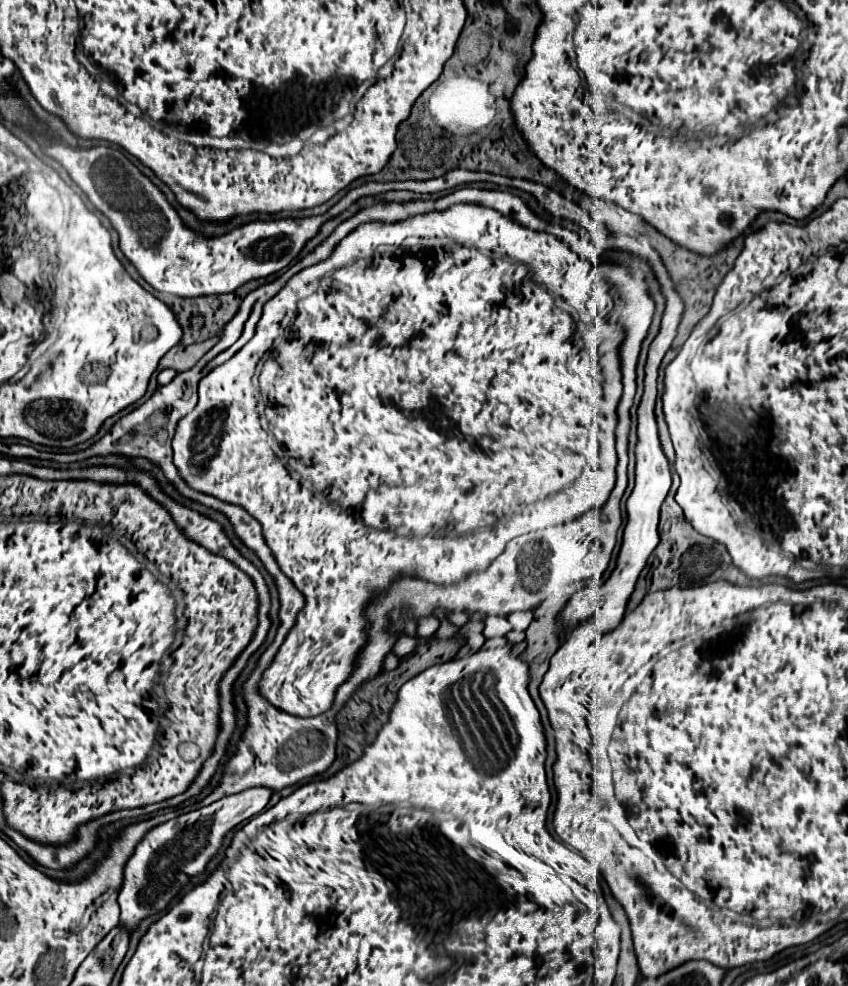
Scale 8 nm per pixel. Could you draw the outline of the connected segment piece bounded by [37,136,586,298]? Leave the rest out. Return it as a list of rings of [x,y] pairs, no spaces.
[[[47,136],[37,138],[43,146],[45,154],[55,158],[63,164],[71,176],[71,180],[89,196],[93,206],[105,214],[113,228],[119,232],[119,242],[123,254],[131,260],[131,264],[139,270],[139,274],[159,292],[171,292],[181,298],[193,296],[207,296],[207,294],[227,294],[237,290],[249,280],[267,278],[283,268],[287,268],[305,244],[319,234],[321,226],[345,212],[353,202],[365,196],[377,196],[389,190],[411,190],[417,194],[435,194],[441,190],[449,190],[461,184],[471,182],[493,182],[503,188],[519,188],[537,198],[537,202],[553,216],[572,222],[585,221],[582,209],[574,202],[564,198],[561,194],[549,190],[547,186],[539,186],[533,182],[519,182],[517,178],[499,178],[493,174],[479,174],[469,170],[451,170],[443,178],[433,178],[427,182],[367,182],[337,202],[327,214],[313,216],[313,218],[285,218],[285,220],[271,220],[271,222],[251,222],[239,228],[233,228],[229,234],[221,238],[203,238],[193,230],[185,228],[179,214],[171,208],[165,200],[163,192],[143,176],[137,166],[133,166],[125,154],[119,150],[111,150],[105,146],[97,148],[71,148],[61,140],[49,140]]]

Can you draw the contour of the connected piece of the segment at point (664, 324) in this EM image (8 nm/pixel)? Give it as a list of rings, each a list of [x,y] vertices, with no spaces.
[[[635,234],[633,238],[617,238],[617,248],[647,260],[649,268],[653,270],[661,292],[665,296],[665,312],[661,316],[661,330],[657,334],[657,338],[653,340],[653,344],[649,346],[649,356],[647,356],[647,364],[645,364],[645,394],[641,400],[641,406],[637,410],[639,414],[639,426],[637,426],[637,434],[639,434],[639,442],[635,448],[637,454],[637,478],[635,478],[635,488],[627,500],[627,526],[625,526],[625,534],[623,534],[623,546],[617,558],[617,566],[613,570],[613,574],[609,576],[609,580],[601,586],[601,608],[599,612],[591,618],[591,624],[595,626],[597,632],[607,634],[613,630],[613,626],[617,626],[623,616],[625,616],[625,606],[627,600],[635,588],[635,582],[641,574],[641,570],[647,564],[647,558],[651,556],[651,552],[655,550],[655,546],[659,544],[659,534],[657,534],[657,522],[659,522],[659,508],[663,504],[663,500],[667,498],[667,492],[671,488],[671,472],[669,472],[669,462],[667,456],[663,454],[661,442],[659,442],[659,430],[657,430],[657,420],[655,420],[655,402],[657,402],[657,378],[659,378],[659,364],[665,356],[665,352],[671,348],[671,342],[677,334],[677,326],[679,326],[679,314],[683,312],[683,304],[675,298],[675,294],[671,294],[671,278],[667,278],[667,270],[663,270],[663,262],[659,262],[659,254],[655,254],[655,250],[651,248],[651,244],[647,242],[647,238],[643,238],[643,234]]]

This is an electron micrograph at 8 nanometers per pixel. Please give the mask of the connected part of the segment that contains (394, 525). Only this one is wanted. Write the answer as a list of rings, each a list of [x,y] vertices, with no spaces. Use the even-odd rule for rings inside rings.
[[[457,204],[457,206],[451,206],[451,208],[447,208],[447,212],[437,212],[437,214],[423,214],[423,216],[415,216],[415,218],[413,218],[413,220],[407,220],[407,222],[401,222],[401,224],[375,224],[375,222],[369,222],[369,224],[363,224],[363,226],[359,226],[359,228],[357,228],[357,230],[353,230],[353,232],[351,232],[351,234],[349,234],[349,236],[347,236],[347,238],[345,238],[345,240],[343,240],[343,242],[341,242],[341,244],[339,244],[339,246],[337,246],[337,248],[335,248],[335,254],[331,254],[331,258],[329,258],[329,260],[327,260],[327,262],[321,262],[321,264],[319,264],[319,266],[311,266],[311,268],[305,268],[305,270],[303,270],[303,272],[299,272],[299,274],[295,274],[295,276],[293,276],[293,278],[291,278],[291,280],[289,280],[289,282],[287,282],[287,286],[285,286],[285,288],[283,288],[283,290],[281,290],[281,292],[279,292],[279,294],[277,294],[277,296],[275,296],[275,298],[271,298],[271,300],[269,300],[269,302],[267,302],[267,304],[265,304],[265,305],[264,305],[264,307],[263,307],[263,313],[262,313],[262,316],[261,316],[261,318],[260,318],[260,320],[259,320],[259,322],[258,322],[258,323],[257,323],[257,326],[256,326],[256,330],[255,330],[255,336],[253,336],[253,338],[251,338],[251,340],[249,340],[249,342],[247,342],[247,344],[245,344],[245,346],[243,346],[243,348],[241,348],[241,350],[239,350],[239,352],[237,352],[237,354],[235,354],[235,356],[233,356],[233,358],[231,358],[231,360],[229,360],[229,362],[225,362],[225,364],[223,364],[223,366],[217,366],[217,368],[215,368],[215,370],[213,370],[213,372],[209,372],[209,374],[207,374],[207,376],[205,376],[205,378],[203,378],[203,380],[201,380],[201,382],[199,382],[199,404],[197,404],[197,406],[195,406],[195,410],[193,410],[193,412],[191,412],[191,414],[187,414],[187,416],[185,416],[185,418],[183,418],[183,420],[181,420],[181,422],[179,422],[179,426],[177,426],[177,434],[175,434],[175,438],[173,438],[173,464],[175,464],[175,468],[177,468],[177,472],[179,472],[179,476],[181,476],[181,478],[183,478],[183,480],[185,480],[185,482],[187,482],[187,486],[191,486],[191,488],[193,488],[193,490],[197,490],[197,492],[203,492],[203,494],[209,494],[209,496],[213,496],[213,498],[217,498],[217,500],[221,500],[221,502],[229,502],[229,504],[235,504],[235,506],[241,506],[241,508],[243,508],[243,510],[245,510],[245,512],[247,512],[247,514],[251,514],[251,516],[253,516],[253,520],[255,520],[255,522],[259,522],[259,530],[261,530],[261,534],[262,534],[262,528],[263,528],[263,546],[265,546],[265,550],[263,550],[263,552],[261,552],[261,558],[259,558],[259,560],[261,560],[261,562],[263,562],[263,566],[265,566],[265,570],[267,570],[267,572],[269,572],[269,574],[271,574],[271,576],[273,576],[273,580],[275,580],[275,586],[277,586],[277,592],[279,592],[279,604],[281,604],[281,608],[279,608],[279,620],[281,620],[281,624],[279,624],[279,628],[277,628],[277,634],[275,634],[275,638],[285,638],[285,636],[287,636],[287,638],[285,638],[285,642],[283,642],[283,644],[281,644],[281,648],[279,648],[279,650],[277,650],[277,654],[271,654],[271,650],[267,650],[267,654],[261,654],[261,656],[259,656],[259,662],[257,662],[257,666],[255,666],[255,668],[253,668],[253,672],[251,672],[251,674],[249,674],[249,676],[247,676],[247,680],[245,680],[245,682],[243,682],[243,684],[241,684],[241,694],[243,694],[243,698],[245,698],[245,704],[247,704],[247,728],[245,728],[245,732],[243,732],[243,736],[241,736],[241,738],[243,738],[243,740],[245,740],[245,742],[247,742],[247,744],[281,744],[281,746],[283,746],[283,742],[287,742],[287,740],[289,740],[289,738],[291,738],[291,736],[295,736],[295,734],[297,734],[297,726],[299,726],[299,722],[297,722],[297,720],[295,720],[295,718],[291,718],[291,716],[299,716],[299,718],[309,718],[309,716],[319,716],[319,714],[323,714],[323,712],[325,712],[325,710],[329,710],[329,708],[331,708],[331,702],[333,702],[333,696],[335,696],[335,699],[334,699],[334,702],[333,702],[333,705],[332,705],[332,706],[335,706],[335,700],[339,700],[339,684],[341,684],[341,682],[345,682],[345,678],[347,678],[347,676],[349,676],[349,672],[351,672],[351,666],[353,666],[353,660],[355,660],[355,654],[357,654],[357,648],[359,648],[359,646],[363,646],[363,645],[364,645],[364,644],[365,644],[365,642],[366,642],[366,634],[365,634],[365,633],[364,633],[364,632],[365,632],[365,631],[366,631],[366,629],[367,629],[367,628],[368,628],[368,625],[369,625],[369,621],[368,621],[368,619],[367,619],[367,616],[366,616],[366,613],[365,613],[365,611],[363,611],[363,610],[364,610],[364,608],[366,608],[366,611],[367,611],[367,614],[368,614],[368,618],[369,618],[369,620],[370,620],[370,628],[369,628],[369,629],[368,629],[368,630],[367,630],[367,642],[369,642],[369,640],[371,640],[371,634],[373,634],[373,630],[375,630],[375,632],[387,632],[387,634],[397,634],[397,633],[391,633],[391,632],[389,632],[389,633],[388,633],[388,631],[387,631],[387,630],[388,630],[388,627],[389,627],[389,623],[390,623],[390,621],[391,621],[391,619],[390,619],[390,618],[389,618],[389,616],[390,616],[390,614],[391,614],[391,612],[392,612],[392,611],[394,611],[394,610],[395,610],[395,609],[398,609],[398,608],[395,608],[395,604],[397,604],[397,602],[393,602],[393,600],[391,600],[391,596],[395,596],[395,598],[397,598],[397,596],[399,596],[399,594],[401,594],[401,592],[405,592],[405,588],[407,588],[407,586],[405,586],[405,580],[403,580],[403,578],[401,578],[401,579],[400,579],[400,580],[399,580],[399,581],[398,581],[398,582],[393,582],[393,580],[397,580],[397,576],[395,576],[395,574],[399,574],[399,572],[401,572],[401,574],[419,574],[419,576],[421,576],[421,574],[423,574],[423,578],[425,578],[425,580],[431,580],[431,582],[435,582],[435,584],[453,584],[453,582],[459,582],[459,580],[463,580],[463,578],[465,578],[465,576],[467,576],[467,574],[469,574],[469,572],[475,572],[475,570],[483,570],[483,568],[487,568],[487,566],[489,566],[489,564],[491,564],[491,562],[493,562],[493,560],[495,560],[495,558],[497,558],[497,556],[499,556],[499,554],[501,554],[501,552],[503,552],[503,550],[505,550],[505,544],[507,544],[507,542],[509,542],[509,540],[511,540],[511,538],[517,538],[517,536],[519,536],[519,534],[525,534],[525,532],[531,532],[531,530],[541,530],[541,528],[547,528],[547,526],[557,526],[557,524],[565,524],[565,522],[571,522],[571,520],[575,520],[575,518],[579,518],[579,516],[581,516],[581,514],[583,514],[583,512],[585,512],[585,510],[587,510],[587,508],[599,508],[599,506],[601,506],[601,504],[603,504],[603,502],[607,502],[607,498],[609,498],[609,494],[611,494],[611,490],[613,490],[613,486],[615,486],[615,482],[616,482],[616,466],[617,466],[617,454],[616,454],[616,449],[615,449],[615,429],[616,429],[616,426],[617,426],[617,421],[618,421],[618,417],[617,417],[617,406],[618,406],[618,404],[619,404],[619,398],[621,398],[621,390],[623,390],[623,386],[621,386],[621,370],[619,370],[619,344],[621,344],[621,338],[623,338],[623,334],[621,334],[621,328],[620,328],[620,326],[618,326],[618,325],[617,325],[617,324],[614,324],[614,323],[611,323],[611,322],[610,322],[610,321],[608,321],[608,320],[607,320],[607,319],[606,319],[606,318],[605,318],[605,317],[604,317],[604,314],[602,314],[602,315],[597,315],[597,316],[598,316],[598,317],[597,317],[597,319],[598,319],[598,320],[599,320],[599,333],[598,333],[598,332],[595,332],[595,333],[594,333],[594,332],[593,332],[593,330],[592,330],[592,329],[593,329],[593,325],[591,325],[591,323],[593,323],[593,316],[592,316],[592,314],[591,314],[591,313],[593,313],[593,312],[591,312],[591,311],[588,311],[588,310],[587,310],[587,306],[586,306],[586,301],[587,301],[587,300],[588,300],[588,299],[590,299],[590,300],[591,300],[591,301],[592,301],[592,302],[593,302],[593,303],[592,303],[592,305],[593,305],[593,306],[596,306],[596,303],[603,303],[603,299],[607,299],[607,301],[608,301],[608,303],[609,303],[609,304],[610,304],[610,308],[611,308],[611,307],[612,307],[612,306],[613,306],[613,300],[614,300],[614,298],[613,298],[613,291],[612,291],[612,289],[611,289],[611,288],[610,288],[610,287],[605,287],[605,289],[604,289],[604,294],[596,294],[596,285],[594,285],[594,284],[595,284],[595,282],[594,282],[594,280],[593,280],[593,279],[591,279],[591,278],[590,278],[590,277],[588,277],[588,275],[589,275],[589,272],[591,272],[591,266],[589,266],[589,262],[585,262],[585,260],[581,260],[581,262],[577,262],[577,260],[575,260],[575,254],[573,254],[573,252],[571,252],[571,250],[569,250],[569,248],[567,248],[567,245],[566,245],[566,244],[565,244],[565,243],[564,243],[564,242],[562,242],[562,241],[561,241],[561,240],[559,240],[559,239],[558,239],[558,238],[555,238],[555,236],[551,236],[551,234],[539,234],[539,232],[533,232],[533,230],[527,230],[527,228],[523,228],[523,226],[519,226],[519,224],[517,224],[517,222],[515,222],[515,226],[511,226],[511,220],[509,220],[509,218],[503,218],[503,214],[497,214],[497,212],[495,212],[495,210],[487,210],[487,208],[483,208],[483,206],[475,206],[475,204]],[[505,260],[517,260],[517,262],[519,262],[519,264],[523,264],[523,266],[527,266],[527,270],[529,270],[529,276],[531,276],[531,278],[527,278],[527,270],[523,270],[523,266],[519,266],[519,264],[511,264],[511,262],[505,262]],[[423,350],[435,350],[435,354],[439,354],[439,358],[443,358],[443,354],[451,354],[451,370],[435,370],[435,366],[431,366],[431,370],[427,370],[427,386],[423,386]],[[259,362],[263,362],[263,366],[261,366],[261,372],[259,372],[259,388],[257,388],[257,390],[259,390],[259,394],[249,394],[249,392],[247,392],[247,390],[253,390],[253,384],[251,384],[251,378],[253,378],[253,374],[255,374],[255,368],[257,368],[257,364],[259,364]],[[261,426],[263,426],[263,430],[267,430],[267,434],[271,434],[271,438],[275,438],[275,442],[277,442],[277,454],[279,454],[279,458],[283,458],[283,466],[287,466],[287,470],[291,470],[291,478],[279,478],[279,474],[281,474],[281,470],[277,470],[277,454],[275,454],[275,442],[263,442],[263,434],[261,434],[261,432],[259,432],[259,428],[261,428]],[[363,454],[399,454],[399,458],[387,458],[387,462],[379,462],[379,466],[375,466],[375,474],[367,474],[367,458],[363,458]],[[295,478],[299,478],[299,480],[309,480],[309,482],[307,482],[307,490],[303,490],[303,486],[299,486],[299,482],[295,482]],[[319,478],[323,478],[323,486],[327,486],[327,488],[331,488],[331,490],[327,490],[327,488],[317,488],[317,486],[315,486],[315,484],[313,484],[313,482],[319,482]],[[339,490],[343,490],[343,494],[347,494],[347,498],[343,498],[343,506],[347,506],[347,510],[351,510],[351,514],[347,514],[347,510],[339,510],[339,506],[335,506],[335,498],[331,498],[331,494],[339,494]],[[389,582],[393,582],[393,585],[392,585],[392,586],[391,586],[391,587],[389,587],[389,588],[388,588],[388,589],[387,589],[387,590],[386,590],[386,591],[385,591],[385,592],[383,592],[383,593],[380,593],[380,594],[377,594],[377,596],[376,596],[376,597],[375,597],[375,598],[374,598],[374,600],[373,600],[373,601],[372,601],[372,602],[371,602],[371,603],[370,603],[370,604],[369,604],[369,605],[368,605],[368,606],[365,606],[365,604],[367,604],[367,602],[369,602],[369,598],[371,598],[371,596],[373,596],[373,594],[375,594],[375,592],[379,592],[379,590],[383,590],[383,588],[385,588],[385,586],[387,586],[387,584],[389,584]],[[323,608],[331,608],[331,618],[327,618],[327,616],[325,616],[325,612],[323,612]],[[257,680],[259,680],[259,684],[257,684],[257,690],[259,690],[259,694],[261,694],[261,696],[263,696],[263,698],[265,698],[265,700],[267,700],[267,702],[269,702],[269,704],[271,704],[271,706],[275,706],[275,708],[277,708],[277,710],[283,710],[283,712],[287,712],[287,714],[283,714],[283,712],[265,712],[265,710],[275,710],[275,708],[271,708],[271,706],[267,706],[267,704],[265,704],[265,702],[263,702],[263,698],[259,698],[259,694],[257,694],[257,692],[255,692],[255,682],[257,682]]]

